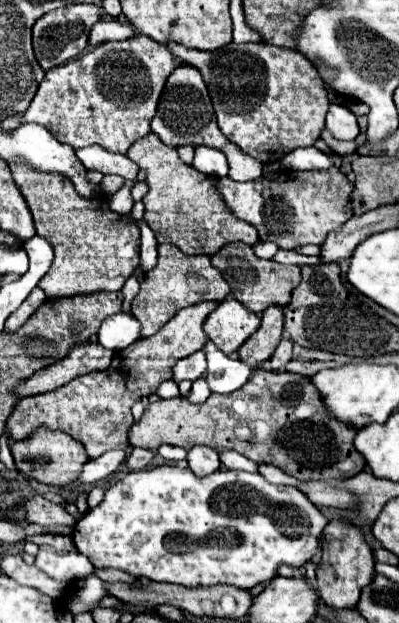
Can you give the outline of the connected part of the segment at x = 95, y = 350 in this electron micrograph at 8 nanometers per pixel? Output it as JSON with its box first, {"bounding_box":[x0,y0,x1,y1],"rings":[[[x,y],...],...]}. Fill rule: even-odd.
{"bounding_box":[17,342,113,398],"rings":[[[85,342],[85,344],[77,344],[63,360],[35,372],[29,380],[21,382],[17,386],[17,398],[25,398],[25,396],[33,396],[33,394],[41,394],[41,392],[49,392],[55,390],[67,382],[71,382],[73,378],[93,372],[93,370],[103,370],[111,364],[113,352],[105,350],[99,342]]]}

